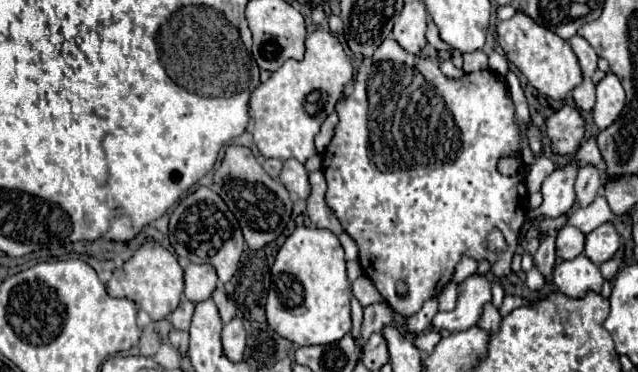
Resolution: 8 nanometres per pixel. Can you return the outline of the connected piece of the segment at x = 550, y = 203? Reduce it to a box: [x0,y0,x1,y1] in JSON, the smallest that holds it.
[526,157,579,222]

